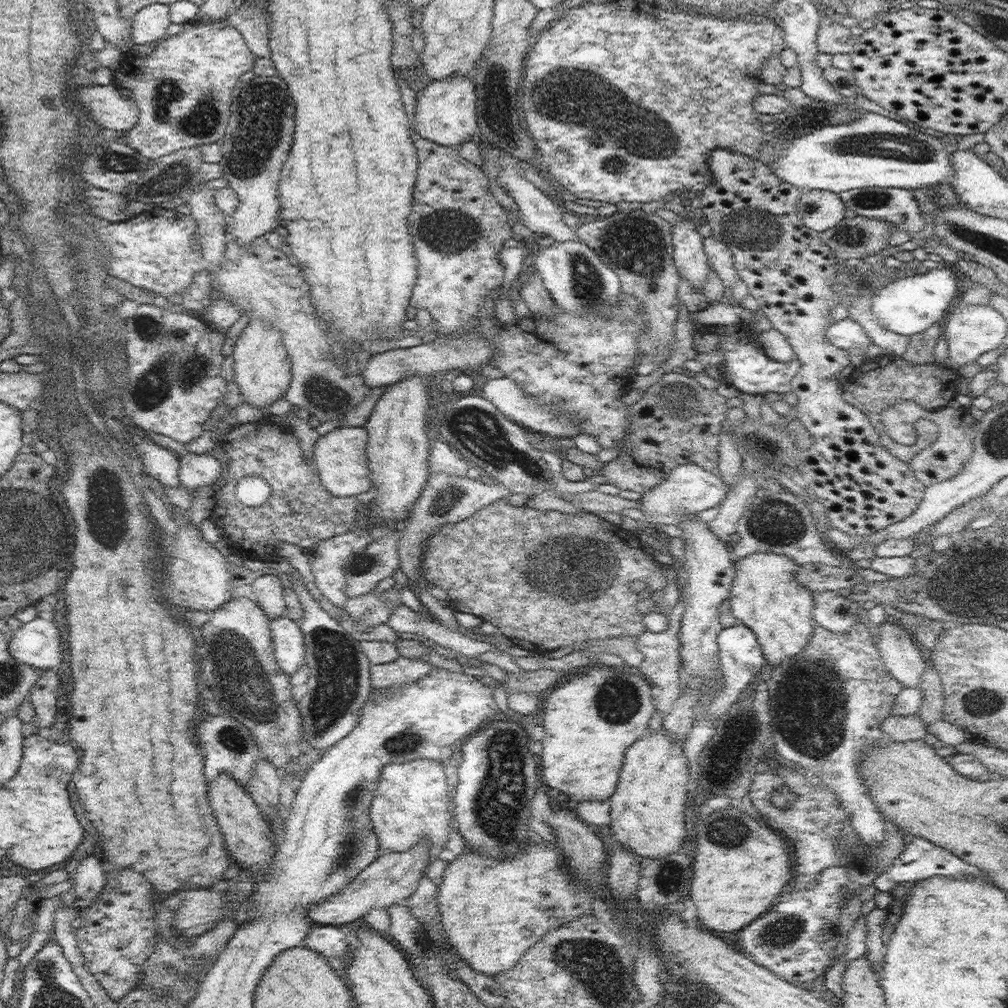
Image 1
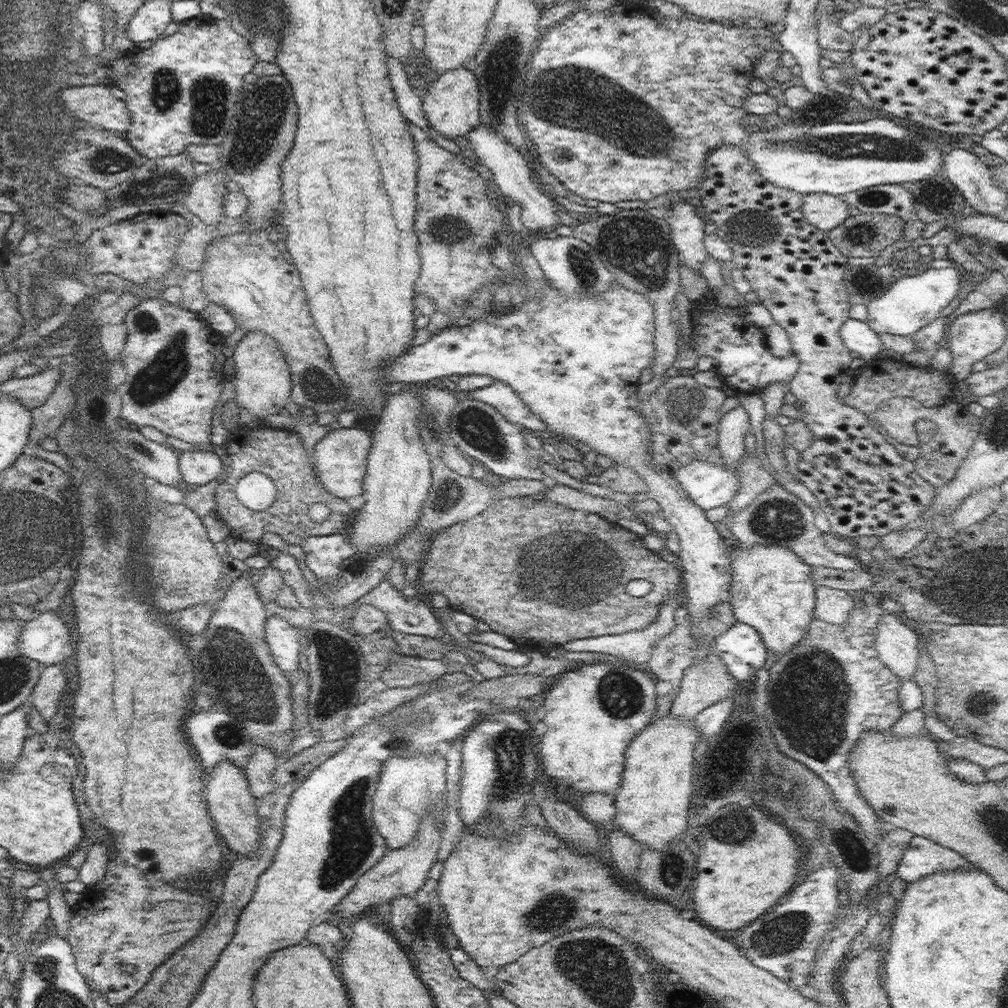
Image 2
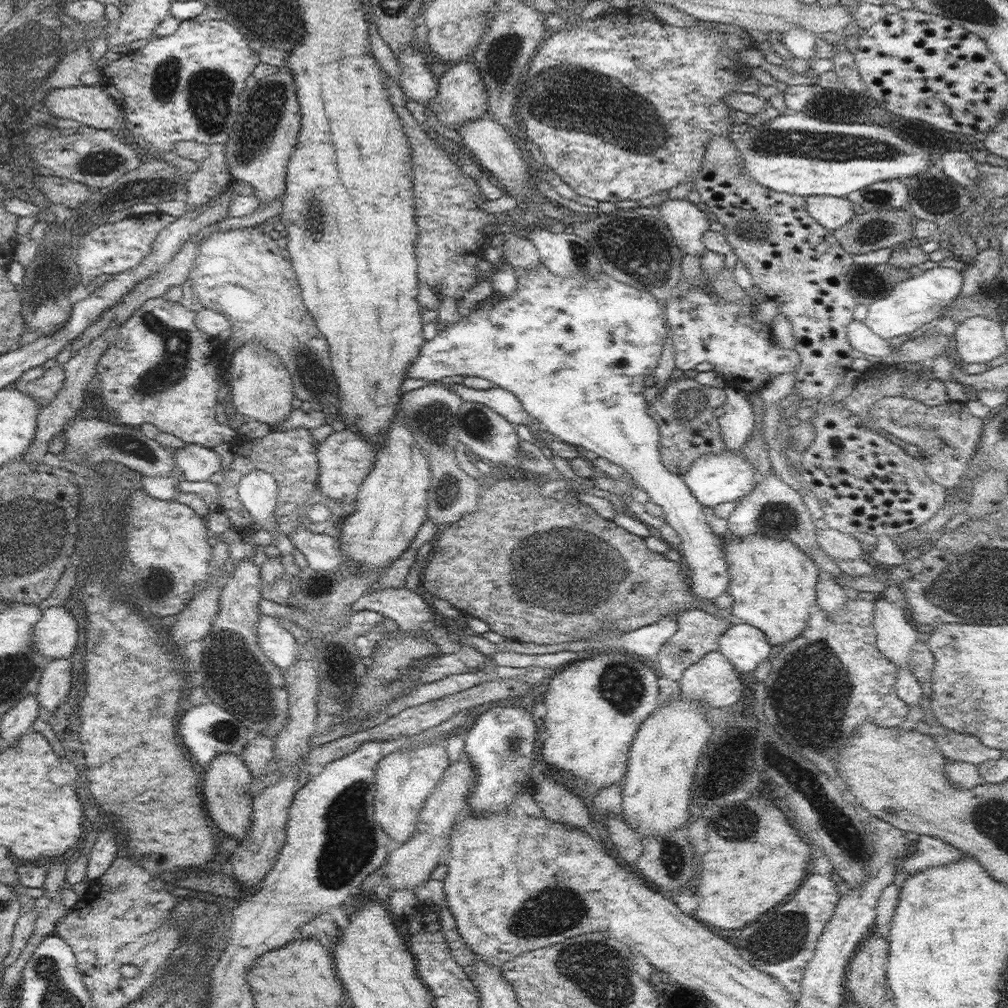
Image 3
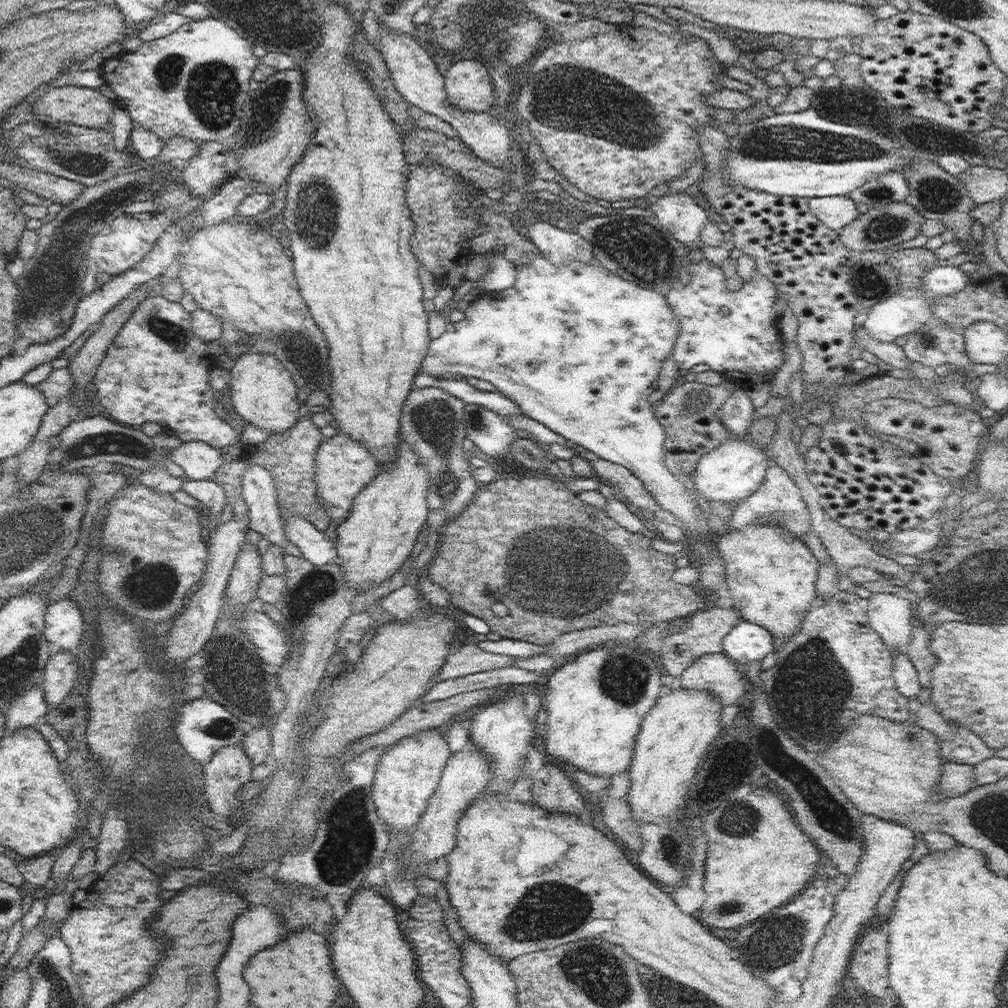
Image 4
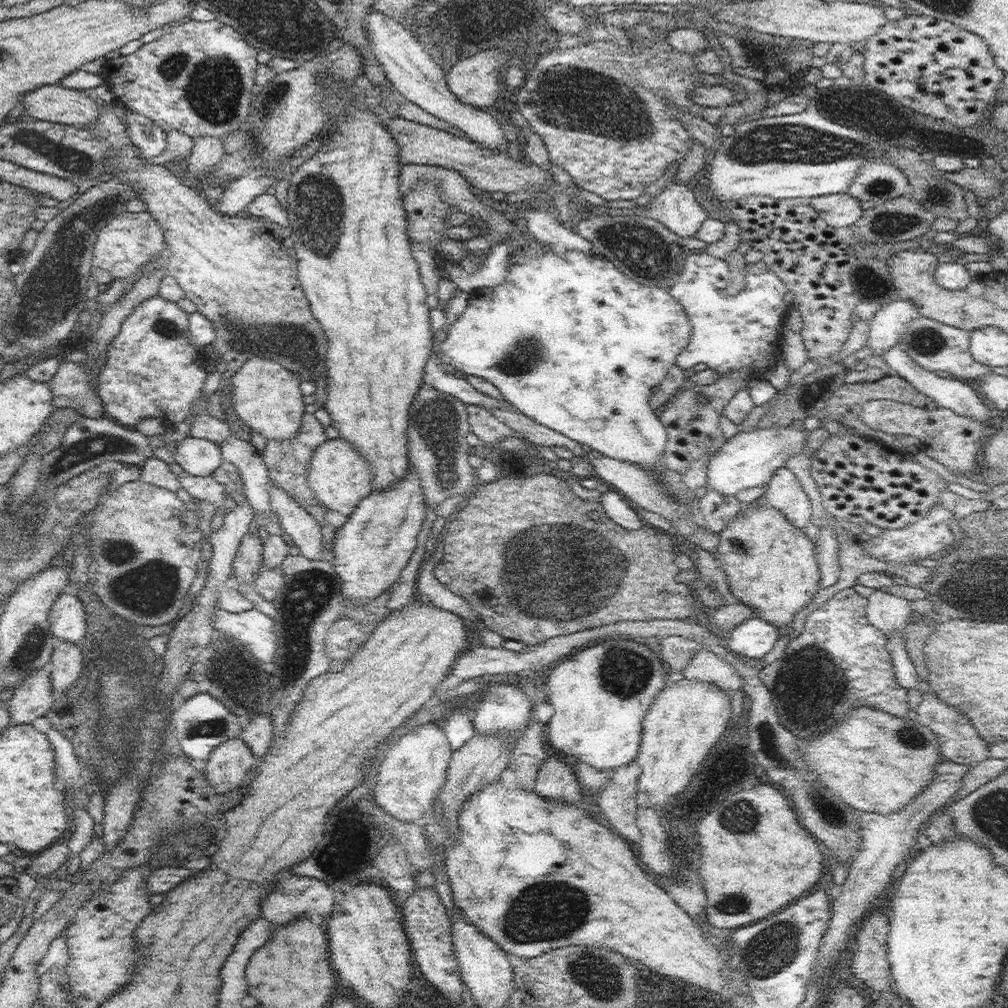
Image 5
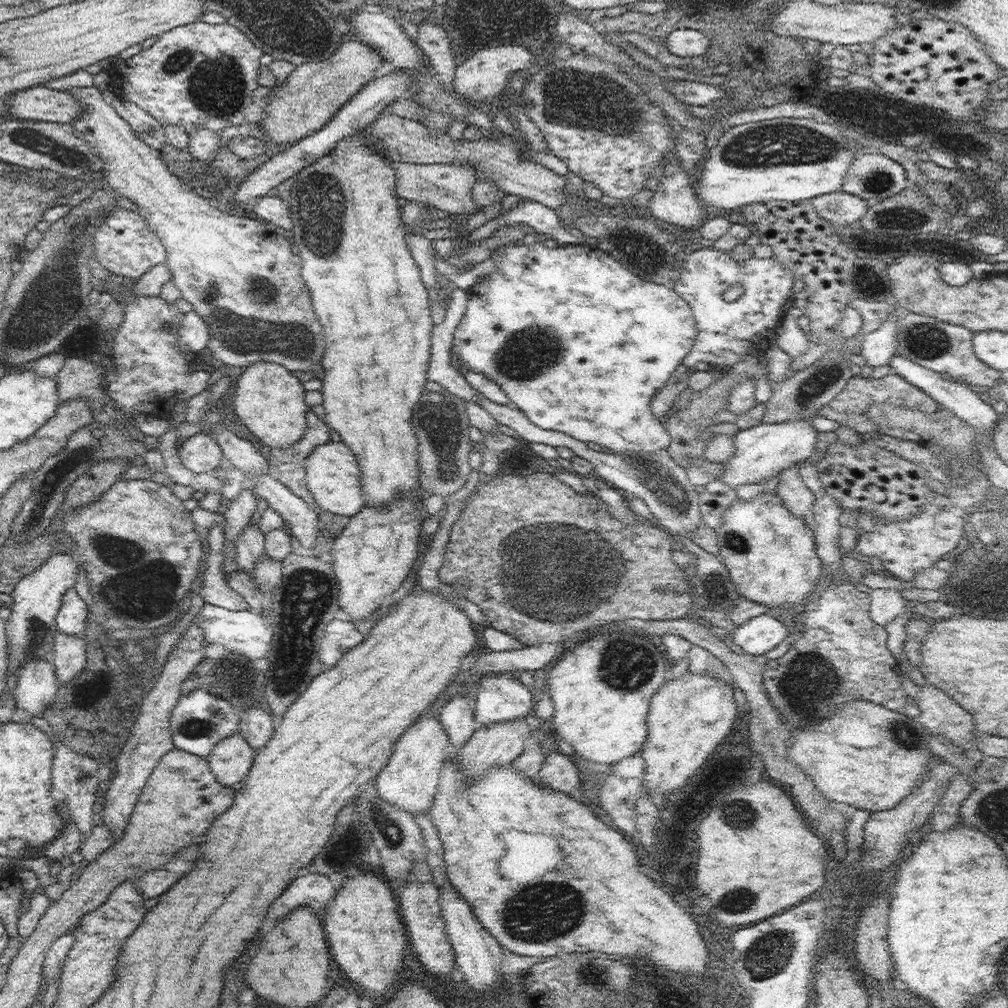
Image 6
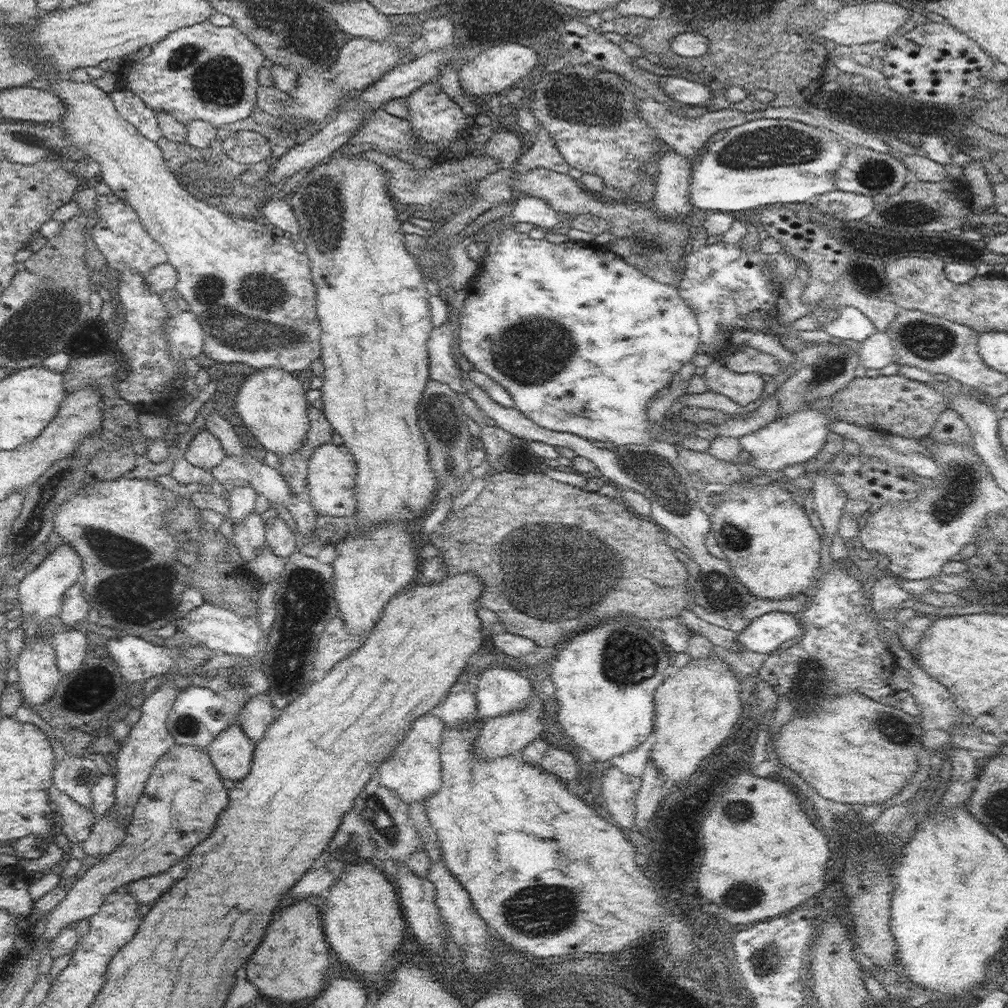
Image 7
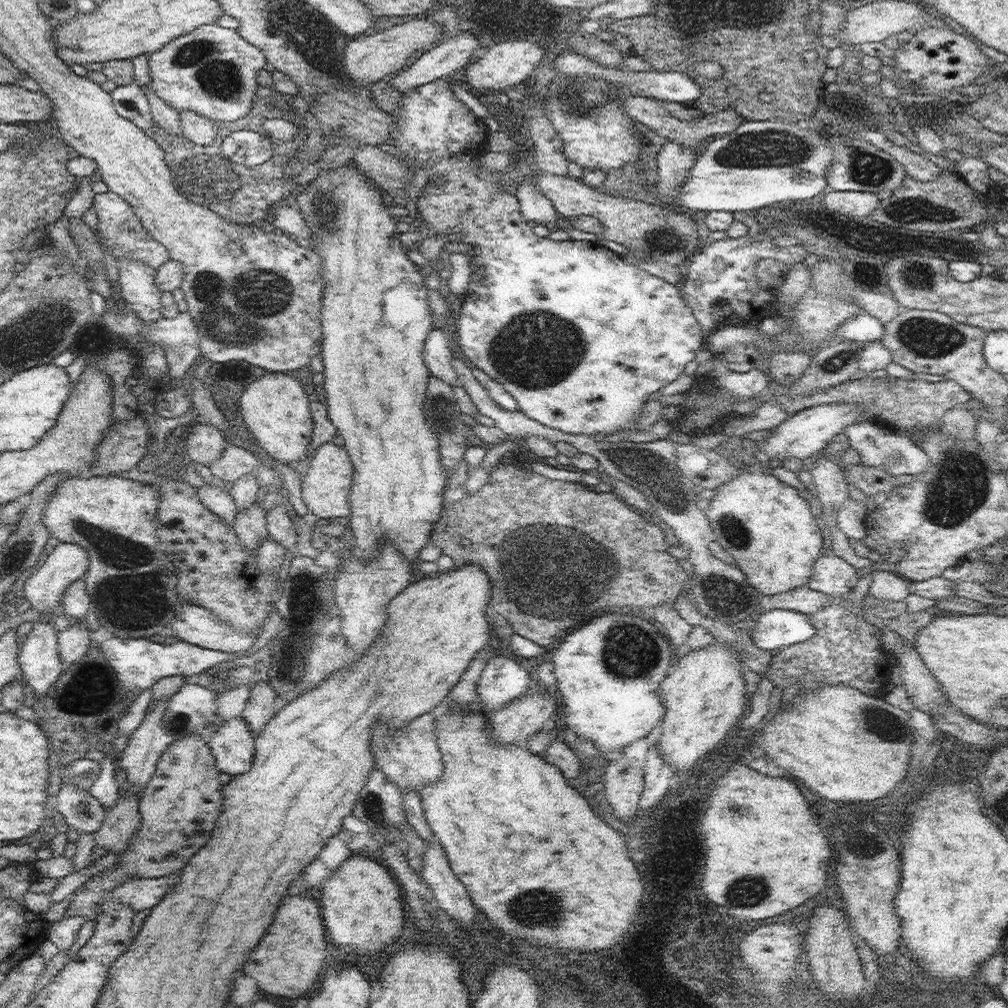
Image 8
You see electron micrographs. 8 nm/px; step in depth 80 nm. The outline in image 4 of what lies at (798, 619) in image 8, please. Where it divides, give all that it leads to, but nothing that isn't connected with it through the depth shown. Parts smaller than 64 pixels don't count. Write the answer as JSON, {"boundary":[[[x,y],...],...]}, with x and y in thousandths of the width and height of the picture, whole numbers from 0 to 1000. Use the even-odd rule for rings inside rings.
{"boundary":[[[737,615],[717,633],[717,649],[736,663],[742,657],[756,656],[767,647],[766,637],[768,631],[760,623]]]}

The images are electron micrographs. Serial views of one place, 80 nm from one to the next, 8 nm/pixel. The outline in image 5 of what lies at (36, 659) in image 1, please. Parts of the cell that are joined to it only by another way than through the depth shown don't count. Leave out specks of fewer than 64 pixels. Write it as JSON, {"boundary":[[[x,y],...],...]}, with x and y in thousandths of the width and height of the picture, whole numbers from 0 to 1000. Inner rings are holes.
{"boundary":[[[71,589],[58,590],[48,608],[50,627],[58,636],[81,637],[85,633],[85,607],[81,597]]]}

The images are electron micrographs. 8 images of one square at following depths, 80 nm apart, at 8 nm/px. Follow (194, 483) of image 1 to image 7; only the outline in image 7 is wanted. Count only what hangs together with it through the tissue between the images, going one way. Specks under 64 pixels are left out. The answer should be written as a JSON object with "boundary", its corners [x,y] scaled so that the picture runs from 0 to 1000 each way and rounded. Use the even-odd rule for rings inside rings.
{"boundary":[[[204,426],[198,427],[188,438],[188,442],[183,455],[188,460],[204,466],[216,462],[225,451],[218,437]]]}

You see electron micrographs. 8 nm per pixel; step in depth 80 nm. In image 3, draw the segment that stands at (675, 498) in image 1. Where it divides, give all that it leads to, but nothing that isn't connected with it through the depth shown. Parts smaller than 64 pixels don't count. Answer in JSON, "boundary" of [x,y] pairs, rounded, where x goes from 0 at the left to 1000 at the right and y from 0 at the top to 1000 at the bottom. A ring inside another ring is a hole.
{"boundary":[[[718,445],[714,450],[693,452],[683,468],[676,471],[687,490],[697,502],[708,503],[716,498],[733,497],[749,484],[749,464],[736,445]]]}

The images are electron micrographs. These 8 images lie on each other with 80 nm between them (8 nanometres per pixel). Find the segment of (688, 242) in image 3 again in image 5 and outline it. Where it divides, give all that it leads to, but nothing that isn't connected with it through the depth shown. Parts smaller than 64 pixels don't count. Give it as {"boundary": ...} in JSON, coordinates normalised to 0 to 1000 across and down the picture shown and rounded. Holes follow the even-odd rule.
{"boundary":[[[672,176],[649,195],[642,207],[661,226],[677,236],[690,235],[692,227],[702,216],[701,209],[690,200],[688,191]]]}

